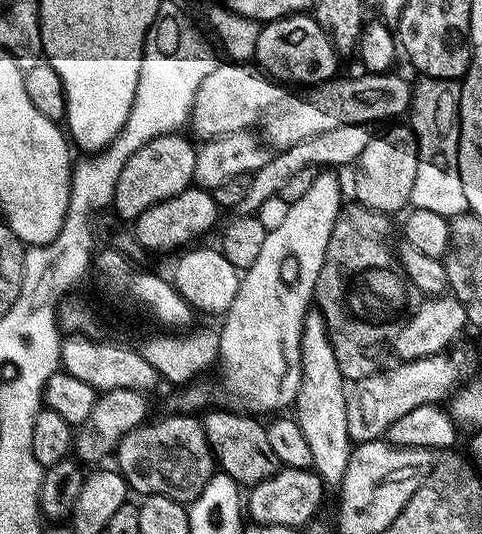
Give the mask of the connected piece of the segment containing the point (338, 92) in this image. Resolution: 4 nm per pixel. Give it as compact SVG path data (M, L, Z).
M394 73L360 74L354 79L334 77L310 90L313 92L306 99L297 99L293 104L290 102L282 106L264 120L264 142L277 151L286 151L293 145L299 145L299 141L307 141L307 137L315 137L331 129L339 129L352 123L374 125L380 119L393 119L401 114L404 116L410 110L414 90L410 81L408 83L403 76L393 75Z

